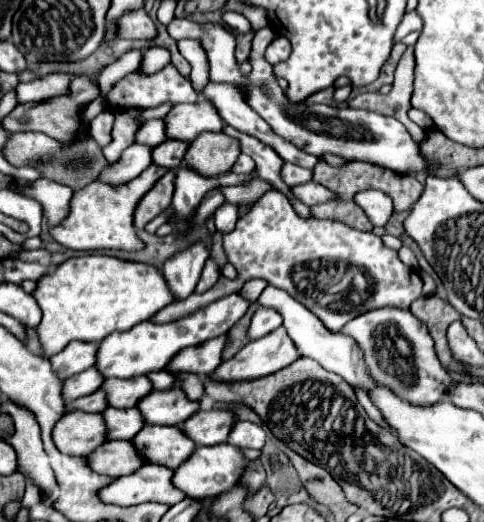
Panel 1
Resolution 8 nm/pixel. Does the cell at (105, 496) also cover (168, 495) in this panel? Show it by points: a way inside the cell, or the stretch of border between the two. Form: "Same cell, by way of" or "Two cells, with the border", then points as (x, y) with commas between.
Same cell, by way of (156, 485)

